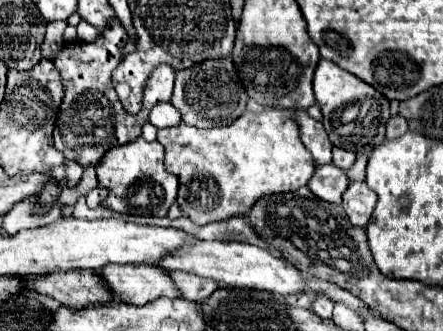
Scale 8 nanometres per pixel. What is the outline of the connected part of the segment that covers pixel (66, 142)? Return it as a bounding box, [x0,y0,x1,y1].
[53,19,175,167]

